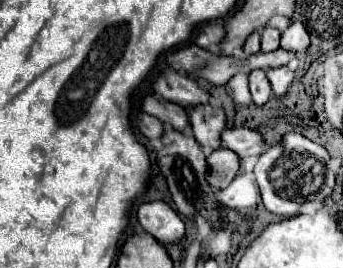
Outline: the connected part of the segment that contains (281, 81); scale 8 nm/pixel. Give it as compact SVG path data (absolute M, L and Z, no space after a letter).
M280 67L280 69L270 69L266 71L268 73L268 79L272 83L272 91L278 99L282 99L288 89L290 89L290 83L294 81L294 71L290 71L288 67Z

